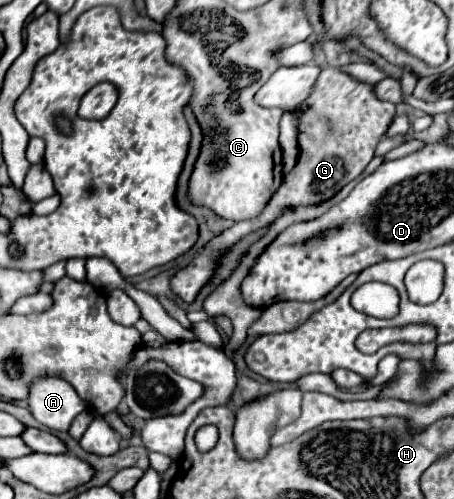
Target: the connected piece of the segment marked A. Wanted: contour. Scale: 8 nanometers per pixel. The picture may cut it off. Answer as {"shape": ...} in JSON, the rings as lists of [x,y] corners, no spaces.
{"shape":[[[46,377],[30,385],[28,407],[36,421],[52,431],[68,431],[72,419],[88,409],[72,385],[58,377]]]}

